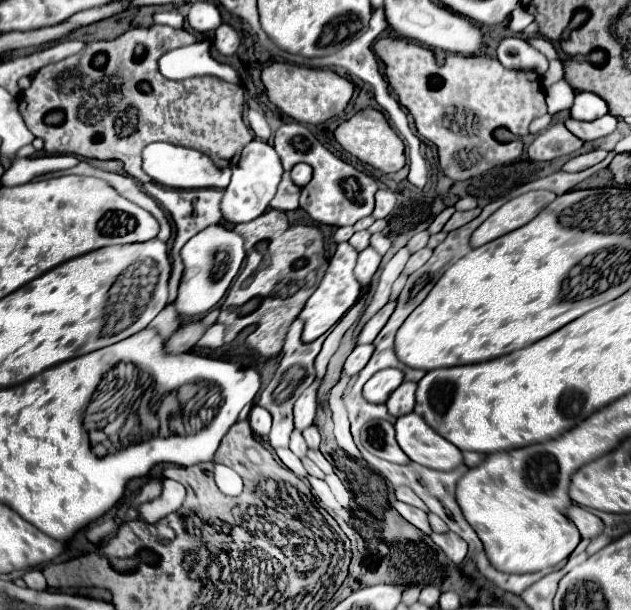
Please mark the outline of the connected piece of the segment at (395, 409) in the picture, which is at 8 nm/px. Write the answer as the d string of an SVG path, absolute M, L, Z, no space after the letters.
M403 381L399 385L399 389L395 393L391 393L391 397L387 399L387 409L393 417L401 417L401 415L407 415L409 411L413 411L413 407L415 407L415 389L417 389L417 383Z

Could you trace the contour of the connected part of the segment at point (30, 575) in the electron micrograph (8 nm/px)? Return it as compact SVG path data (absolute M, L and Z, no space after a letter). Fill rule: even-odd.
M31 569L31 571L25 571L23 575L23 581L27 583L29 589L43 589L43 573L39 569Z

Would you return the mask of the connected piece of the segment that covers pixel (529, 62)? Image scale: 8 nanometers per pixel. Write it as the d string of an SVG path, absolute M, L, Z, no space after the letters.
M518 36L504 38L497 47L497 59L507 69L517 71L535 71L543 75L549 67L549 61L526 40Z

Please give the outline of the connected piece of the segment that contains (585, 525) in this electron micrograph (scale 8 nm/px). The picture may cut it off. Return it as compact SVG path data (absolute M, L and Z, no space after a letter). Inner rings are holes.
M579 505L569 507L569 519L577 525L583 539L593 539L603 529L603 521L597 515L593 515L591 511L587 511L587 509L579 507Z

